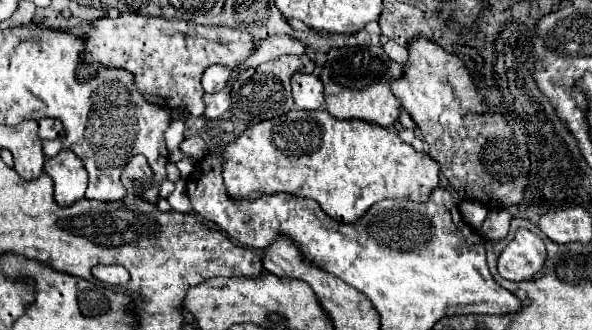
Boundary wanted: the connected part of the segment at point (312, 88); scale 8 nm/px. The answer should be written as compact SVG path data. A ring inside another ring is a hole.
M294 74L292 92L294 92L296 108L300 110L318 110L324 104L322 80L314 74Z

